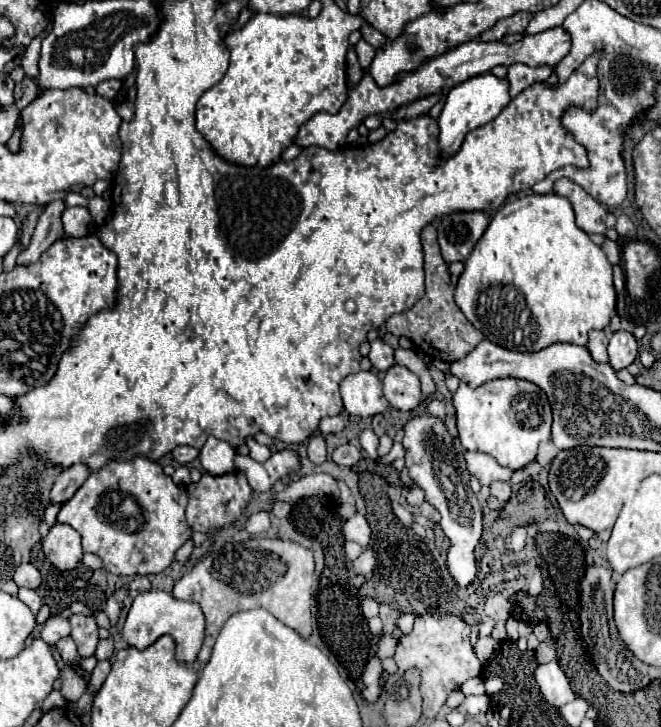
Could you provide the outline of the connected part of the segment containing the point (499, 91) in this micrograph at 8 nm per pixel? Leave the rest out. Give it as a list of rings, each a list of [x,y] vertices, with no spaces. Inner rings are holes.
[[[483,74],[483,76],[475,76],[463,84],[457,84],[455,88],[449,90],[445,106],[441,110],[441,116],[437,118],[439,124],[439,158],[445,162],[451,156],[455,156],[465,140],[465,136],[479,128],[489,124],[491,120],[495,120],[495,116],[511,102],[509,98],[509,82],[495,78],[493,74]]]

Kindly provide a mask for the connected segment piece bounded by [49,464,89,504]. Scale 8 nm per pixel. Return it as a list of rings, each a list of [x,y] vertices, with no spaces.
[[[73,464],[71,468],[65,468],[57,482],[53,484],[53,490],[51,490],[51,504],[63,504],[67,502],[69,498],[73,498],[73,494],[81,488],[81,484],[87,480],[89,472],[87,468],[83,468],[83,464]]]

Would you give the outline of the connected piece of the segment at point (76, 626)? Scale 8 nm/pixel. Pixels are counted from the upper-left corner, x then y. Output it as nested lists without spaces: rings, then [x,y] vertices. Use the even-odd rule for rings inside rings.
[[[75,614],[69,622],[71,622],[71,638],[73,638],[75,644],[77,644],[79,656],[81,656],[81,658],[93,656],[95,646],[97,646],[97,640],[99,640],[95,618]]]

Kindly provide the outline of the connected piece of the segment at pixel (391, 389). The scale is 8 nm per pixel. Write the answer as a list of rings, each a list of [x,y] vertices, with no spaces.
[[[391,366],[383,378],[383,394],[397,410],[411,412],[421,404],[421,382],[405,366]]]

